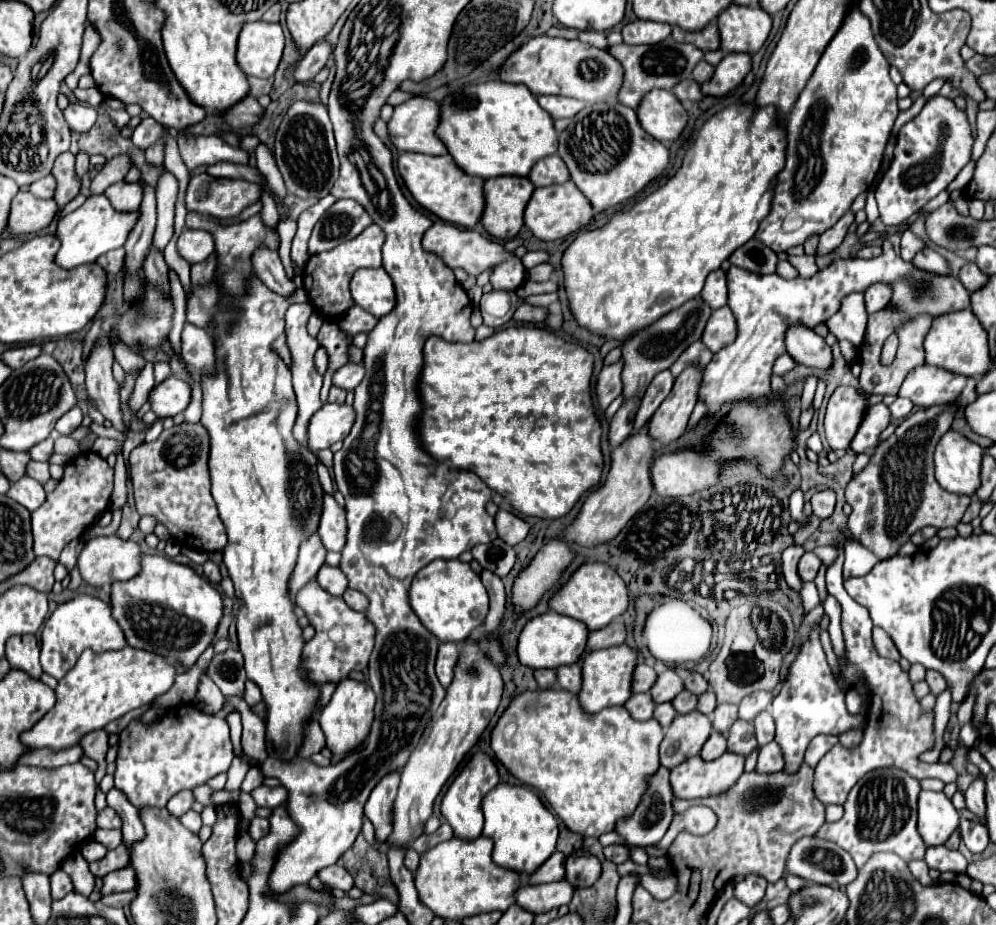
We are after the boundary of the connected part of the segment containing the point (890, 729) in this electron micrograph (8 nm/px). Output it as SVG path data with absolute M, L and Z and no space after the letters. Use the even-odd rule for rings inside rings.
M839 550L839 558L831 568L827 568L827 590L833 594L839 604L843 606L841 614L841 630L845 640L845 654L839 658L839 676L853 688L859 682L865 682L869 688L869 710L867 710L867 726L863 732L863 740L855 748L843 748L841 744L835 744L817 764L815 768L815 796L823 804L843 804L847 800L849 790L861 780L867 772L877 768L895 766L901 770L907 770L917 780L927 778L939 778L943 782L955 782L957 770L949 764L923 764L919 760L919 754L927 752L935 744L933 736L933 722L935 714L925 712L913 694L913 684L909 680L907 670L899 666L895 660L885 660L877 654L873 640L871 640L871 618L869 612L865 612L865 606L857 604L843 588L843 552Z

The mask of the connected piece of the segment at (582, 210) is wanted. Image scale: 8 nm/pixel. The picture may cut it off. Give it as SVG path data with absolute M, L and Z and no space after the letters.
M567 180L565 184L553 184L545 188L535 188L527 208L525 208L525 224L527 228L539 238L539 240L559 240L565 238L589 224L593 218L593 208L589 200L583 196L583 192Z

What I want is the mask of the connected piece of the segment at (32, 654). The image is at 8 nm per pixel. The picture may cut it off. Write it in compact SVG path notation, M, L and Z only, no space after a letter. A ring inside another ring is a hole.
M13 636L7 640L7 660L13 670L23 670L39 680L43 670L39 664L39 644L35 636Z

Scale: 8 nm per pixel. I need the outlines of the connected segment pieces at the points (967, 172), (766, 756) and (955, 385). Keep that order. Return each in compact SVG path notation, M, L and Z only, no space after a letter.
M969 162L959 174L957 174L957 178L949 184L949 190L953 192L953 190L963 190L967 184L969 184L969 180L971 180L971 176L973 176L973 166L975 166L975 162Z
M769 742L767 746L759 748L759 760L757 760L759 772L779 772L783 766L785 758L781 756L781 748L775 742Z
M923 364L913 368L903 380L899 396L909 398L915 406L939 406L957 402L961 408L977 398L975 378L953 374L945 368Z

